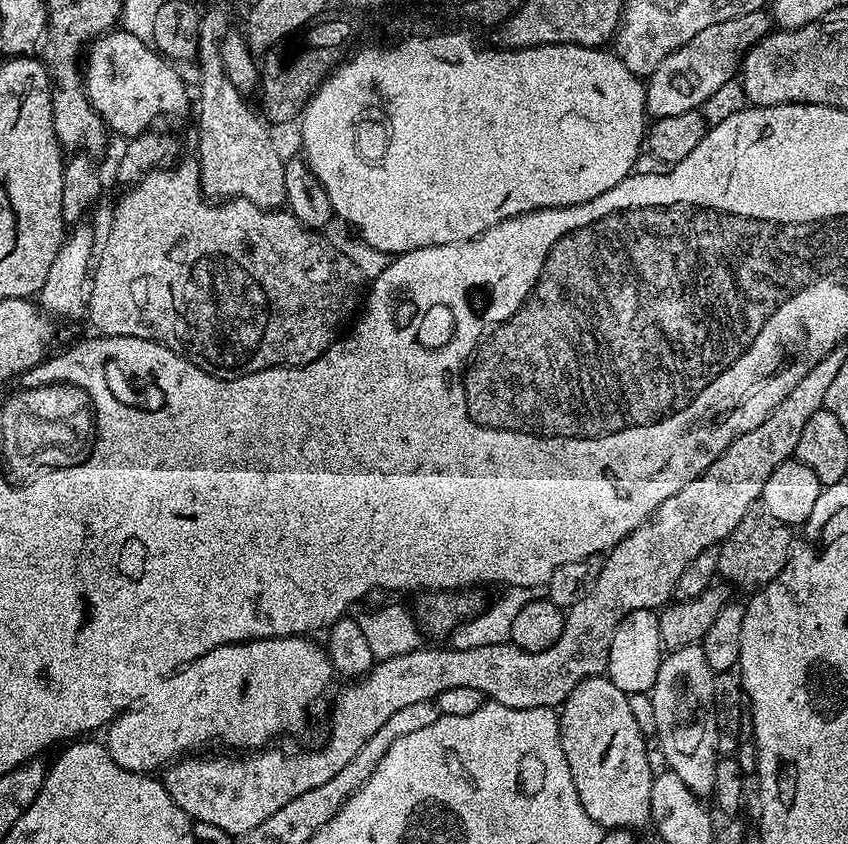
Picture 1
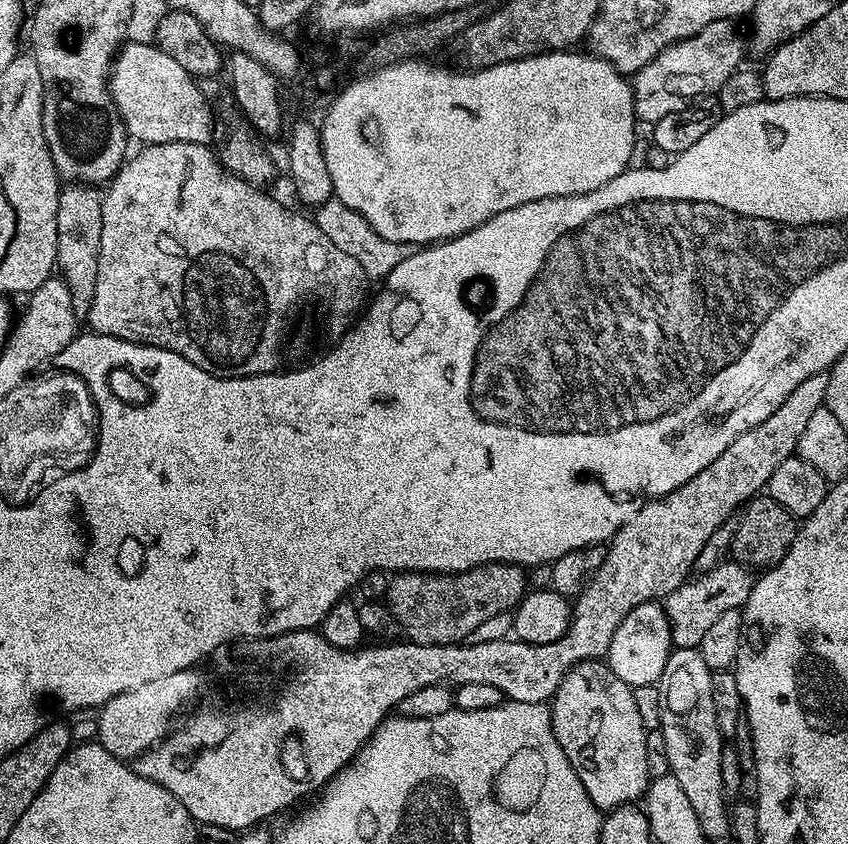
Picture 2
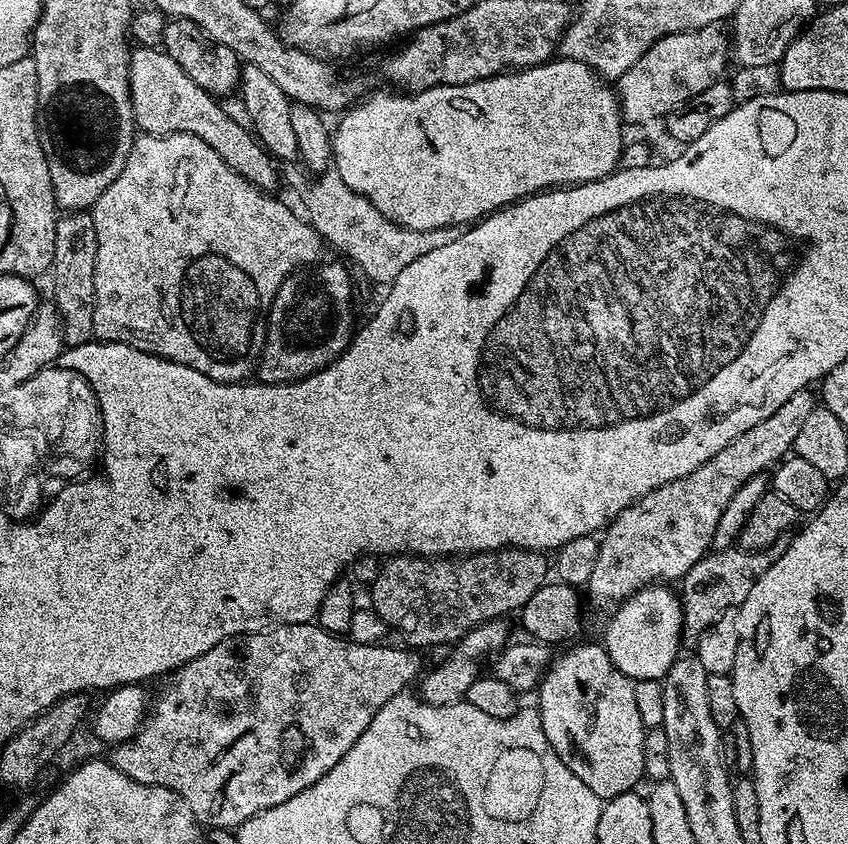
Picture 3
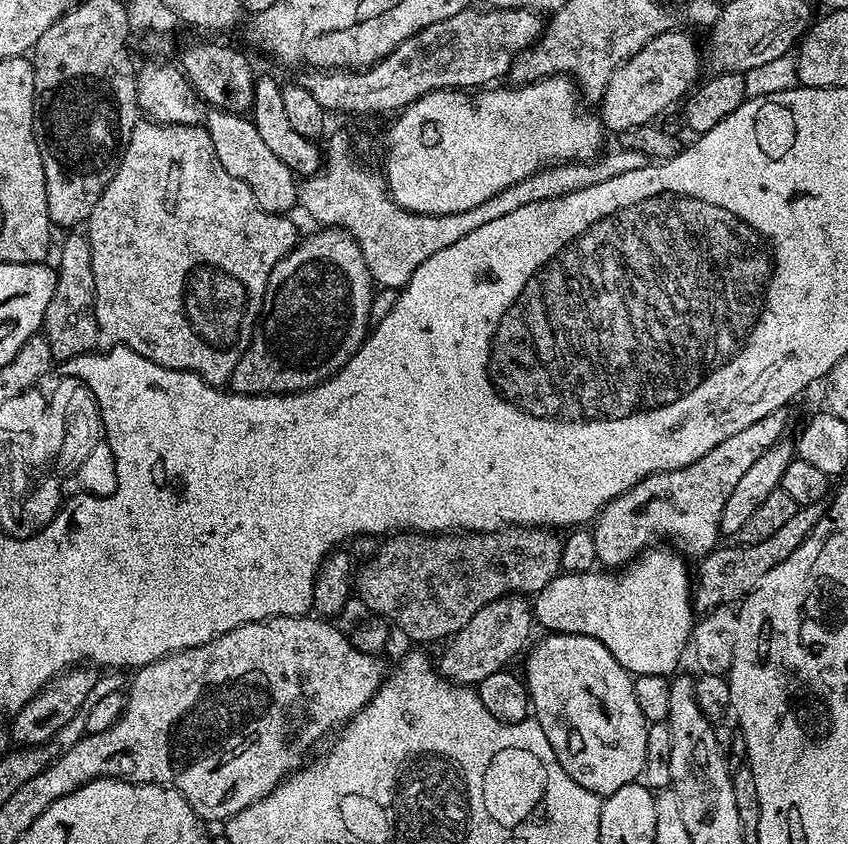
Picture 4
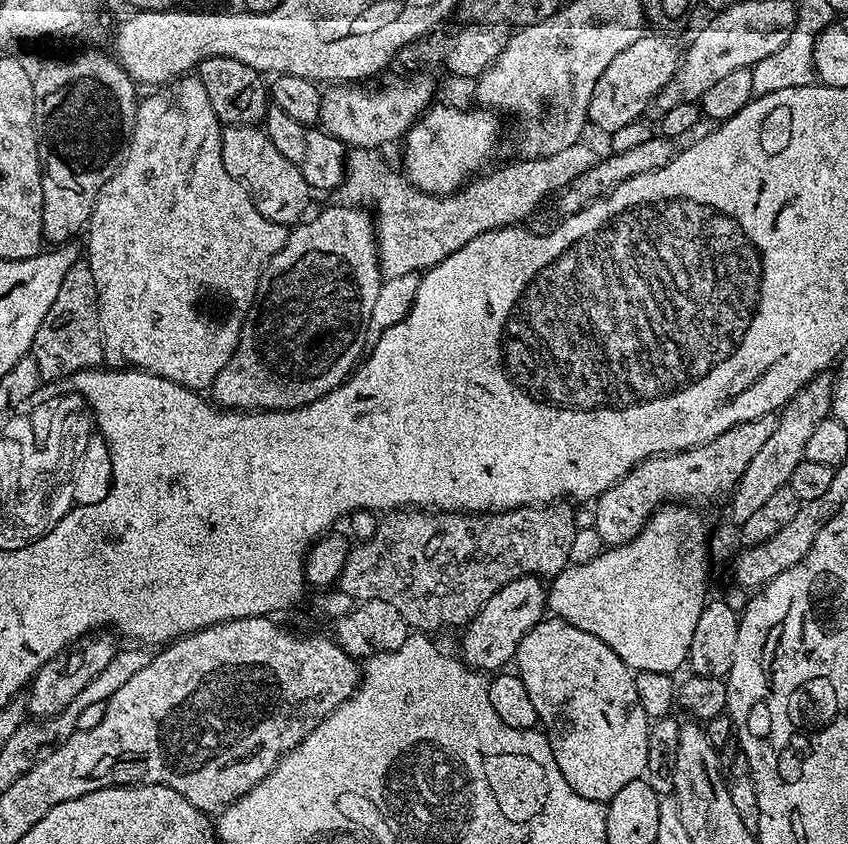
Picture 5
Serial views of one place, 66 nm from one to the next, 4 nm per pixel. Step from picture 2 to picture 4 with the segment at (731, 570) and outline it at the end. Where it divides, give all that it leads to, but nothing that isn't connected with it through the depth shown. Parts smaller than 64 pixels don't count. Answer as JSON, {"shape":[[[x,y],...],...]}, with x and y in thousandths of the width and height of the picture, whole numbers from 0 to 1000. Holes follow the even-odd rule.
{"shape":[[[969,595],[945,598],[935,613],[930,615],[914,633],[908,633],[901,642],[889,645],[870,645],[863,647],[846,647],[824,665],[818,673],[818,695],[816,713],[822,726],[841,725],[844,720],[864,717],[876,710],[896,692],[919,666],[925,666],[936,652],[954,635],[972,611],[974,605]]]}

